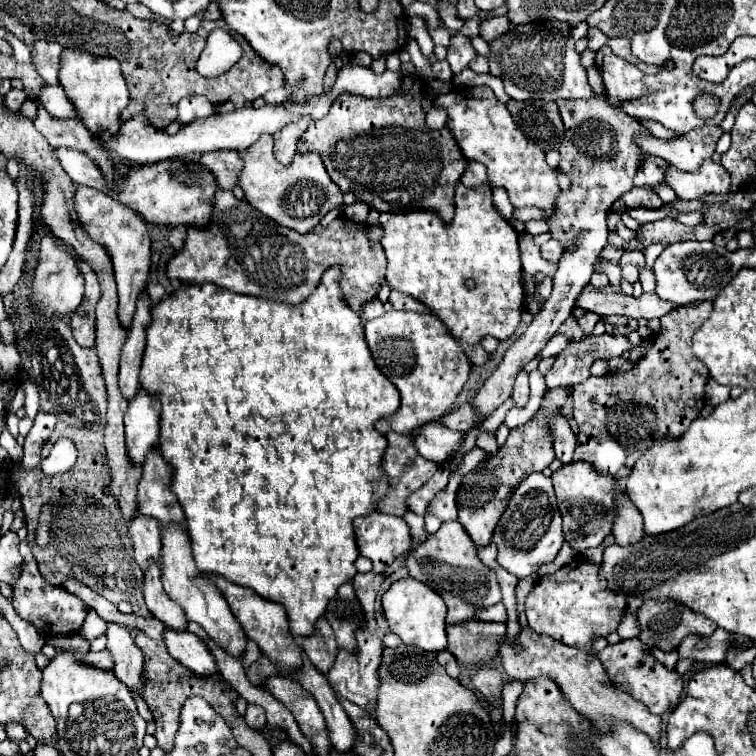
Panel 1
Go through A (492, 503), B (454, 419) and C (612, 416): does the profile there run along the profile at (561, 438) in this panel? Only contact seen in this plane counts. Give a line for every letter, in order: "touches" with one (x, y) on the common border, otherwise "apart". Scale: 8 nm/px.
A: touches (550, 433)
B: apart
C: touches (575, 446)

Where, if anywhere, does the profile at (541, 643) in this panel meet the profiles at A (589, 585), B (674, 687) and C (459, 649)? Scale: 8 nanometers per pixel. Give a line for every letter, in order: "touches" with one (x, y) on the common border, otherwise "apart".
A: touches (558, 640)
B: touches (624, 690)
C: touches (498, 648)

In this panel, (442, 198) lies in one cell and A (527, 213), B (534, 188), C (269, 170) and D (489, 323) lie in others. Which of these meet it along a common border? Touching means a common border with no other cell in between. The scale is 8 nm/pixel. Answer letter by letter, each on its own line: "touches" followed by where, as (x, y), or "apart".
A: apart
B: touches (456, 143)
C: touches (324, 166)
D: touches (433, 210)

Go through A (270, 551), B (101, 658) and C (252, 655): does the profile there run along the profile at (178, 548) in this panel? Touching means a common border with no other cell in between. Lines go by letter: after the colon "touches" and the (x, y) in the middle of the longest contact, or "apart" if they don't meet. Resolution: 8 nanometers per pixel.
A: touches (192, 551)
B: apart
C: touches (245, 649)

